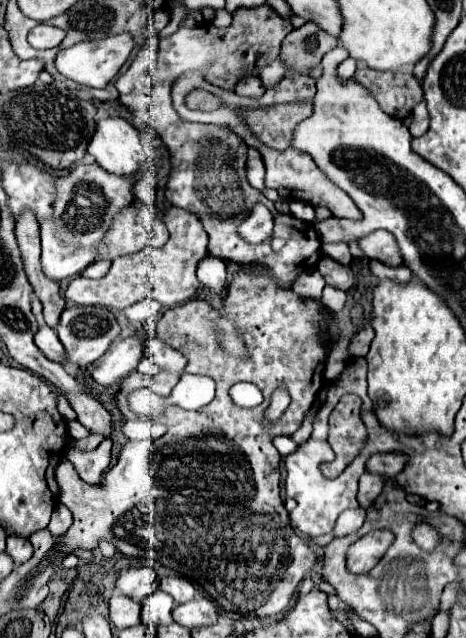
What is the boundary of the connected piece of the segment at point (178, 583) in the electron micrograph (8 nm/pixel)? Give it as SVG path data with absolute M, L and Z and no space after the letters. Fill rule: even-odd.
M167 576L167 578L163 578L161 580L161 590L165 590L167 594L171 594L177 604L189 602L193 598L193 594L195 594L193 586L187 580L179 578L179 576Z

